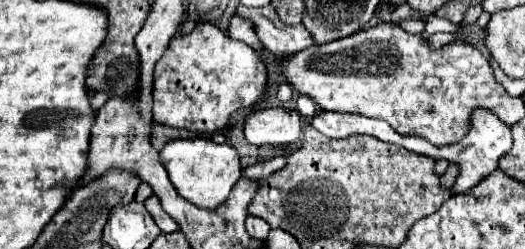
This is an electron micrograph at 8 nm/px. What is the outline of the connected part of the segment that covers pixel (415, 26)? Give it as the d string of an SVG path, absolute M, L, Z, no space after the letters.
M405 19L394 24L412 34L422 34L425 29L425 22L421 20Z

